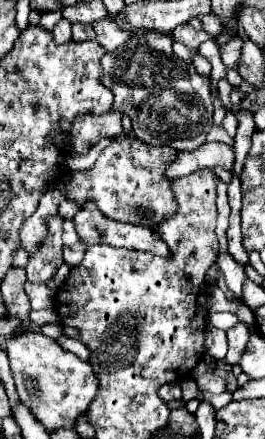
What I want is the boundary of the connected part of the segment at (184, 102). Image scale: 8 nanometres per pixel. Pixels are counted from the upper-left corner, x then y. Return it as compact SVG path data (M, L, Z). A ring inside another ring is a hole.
M145 32L131 34L125 44L103 54L103 84L113 92L113 110L127 114L133 124L133 134L151 146L169 146L175 150L195 150L205 144L207 132L213 126L213 102L209 96L209 78L199 76L193 64L183 62L167 50L167 34Z

